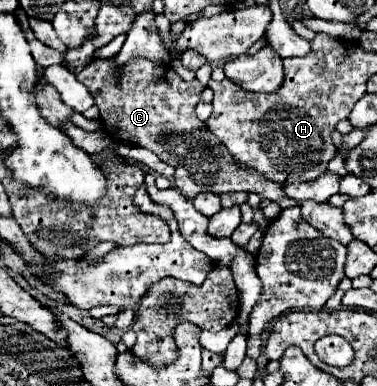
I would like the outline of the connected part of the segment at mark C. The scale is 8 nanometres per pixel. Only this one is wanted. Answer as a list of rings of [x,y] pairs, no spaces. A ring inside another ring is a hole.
[[[97,59],[87,63],[87,67],[77,75],[79,81],[89,89],[99,107],[101,119],[109,135],[119,141],[131,141],[139,147],[153,151],[161,161],[175,167],[175,185],[187,197],[193,199],[197,193],[229,193],[229,191],[255,191],[267,201],[275,201],[281,209],[301,205],[303,219],[307,219],[315,229],[327,237],[349,245],[355,237],[343,221],[343,209],[315,203],[315,201],[293,201],[283,193],[279,183],[265,179],[249,167],[239,165],[227,149],[205,129],[195,115],[195,102],[200,100],[201,89],[205,87],[197,80],[183,81],[169,65],[153,65],[145,59],[129,61],[123,67],[119,79],[113,77],[113,61]]]

